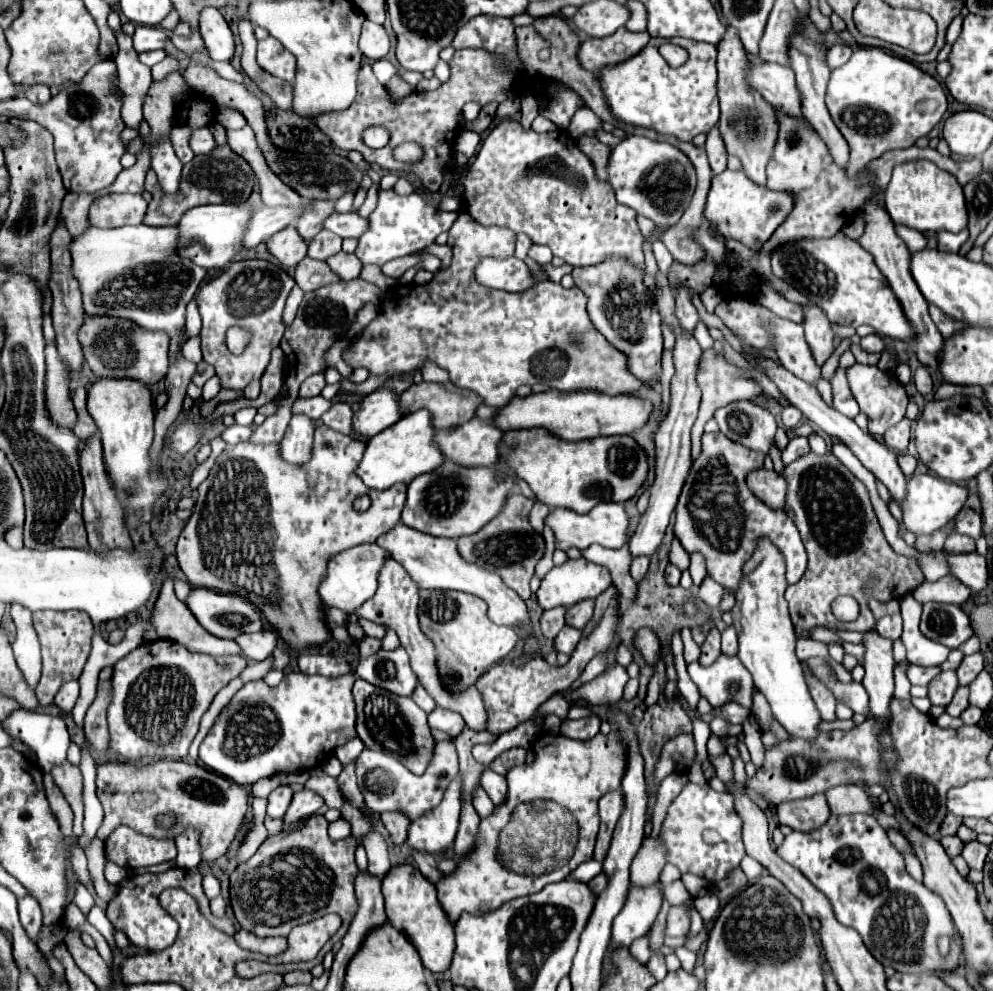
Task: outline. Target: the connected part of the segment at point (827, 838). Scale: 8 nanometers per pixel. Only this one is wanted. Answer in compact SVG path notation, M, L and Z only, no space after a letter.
M830 816L820 830L788 834L776 852L826 894L836 910L838 922L852 926L862 936L872 956L884 966L898 972L926 972L958 966L958 946L952 946L948 958L942 958L936 948L938 936L954 932L952 916L944 900L906 872L902 854L892 846L886 830L874 816Z

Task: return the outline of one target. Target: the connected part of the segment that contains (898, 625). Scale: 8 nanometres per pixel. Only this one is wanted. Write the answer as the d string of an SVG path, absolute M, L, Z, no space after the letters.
M888 614L888 616L882 616L878 622L876 622L876 632L884 638L890 638L890 640L898 640L900 634L902 634L902 618L900 614Z

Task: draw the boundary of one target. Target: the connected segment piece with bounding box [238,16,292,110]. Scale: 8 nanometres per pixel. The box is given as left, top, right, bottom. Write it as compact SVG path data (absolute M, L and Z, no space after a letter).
M242 16L240 22L238 22L238 30L240 30L240 40L242 40L242 46L244 46L244 52L242 52L242 70L250 76L250 80L264 92L272 98L272 102L286 110L286 108L292 108L292 84L284 82L284 80L278 80L274 76L268 76L258 64L256 64L256 38L254 38L254 26L252 22Z

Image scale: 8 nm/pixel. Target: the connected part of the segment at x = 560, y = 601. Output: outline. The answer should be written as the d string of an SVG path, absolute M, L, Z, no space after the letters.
M566 560L564 564L560 566L554 566L542 580L538 592L536 592L536 598L538 598L538 604L542 610L550 610L550 608L556 608L556 606L574 606L576 602L582 602L582 600L588 600L588 598L598 598L608 586L612 584L612 576L610 576L610 570L606 566L600 566L600 564L594 564L590 560Z

